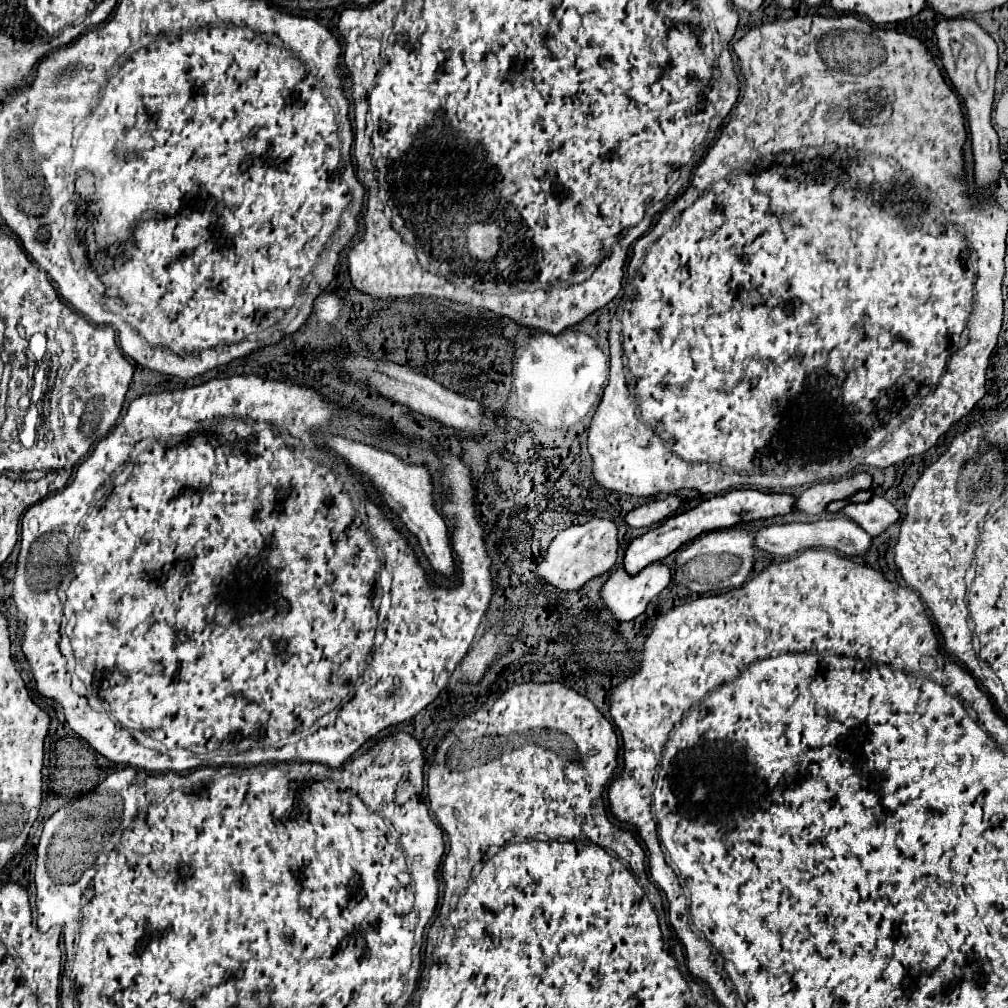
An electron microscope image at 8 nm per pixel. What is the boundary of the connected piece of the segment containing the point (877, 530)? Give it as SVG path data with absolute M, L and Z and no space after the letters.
M872 497L866 503L848 503L842 509L844 517L866 529L870 537L880 535L884 529L888 529L898 519L898 511L892 503L888 503L884 497Z

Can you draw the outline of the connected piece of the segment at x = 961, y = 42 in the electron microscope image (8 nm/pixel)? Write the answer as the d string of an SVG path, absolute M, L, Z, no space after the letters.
M944 19L934 29L938 37L938 49L942 57L942 65L958 91L958 95L964 99L964 105L968 109L968 123L970 123L970 137L972 137L972 149L976 159L976 183L980 189L988 189L998 183L998 175L1002 169L1000 159L1000 143L998 135L990 123L992 113L992 101L994 101L994 79L998 69L998 47L994 39L972 19Z

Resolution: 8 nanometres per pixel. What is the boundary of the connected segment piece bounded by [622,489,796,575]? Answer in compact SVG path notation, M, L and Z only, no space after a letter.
M736 489L736 491L728 491L724 495L714 495L712 499L702 501L698 507L694 507L690 511L684 511L684 513L678 513L678 515L666 519L664 523L652 527L648 533L632 539L628 549L626 549L626 555L624 555L624 563L622 563L624 571L628 575L636 575L646 565L668 557L670 553L680 549L684 543L688 543L694 537L700 537L700 535L704 535L708 531L734 527L736 523L744 523L744 521L768 519L768 517L776 517L776 515L788 515L794 509L794 501L796 499L792 495L764 493L764 491L754 491L754 489Z

